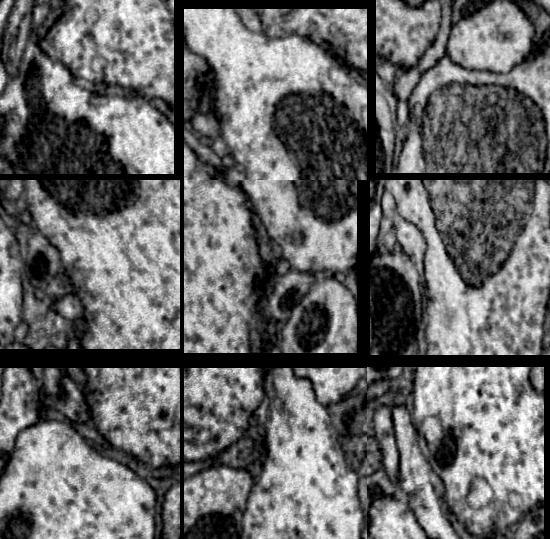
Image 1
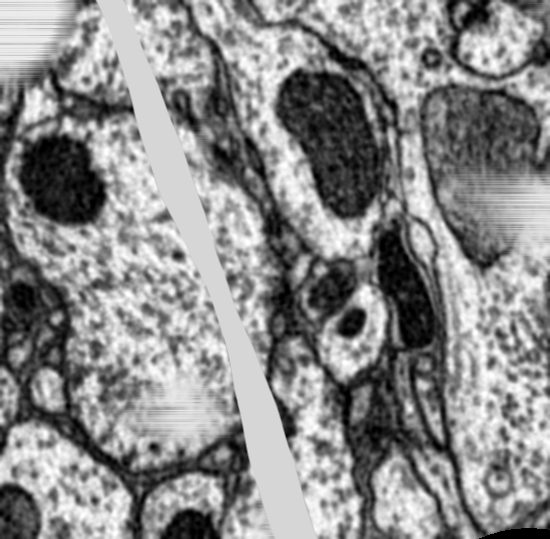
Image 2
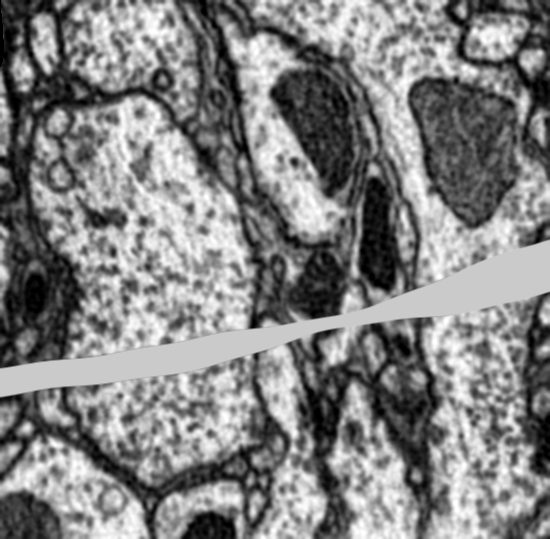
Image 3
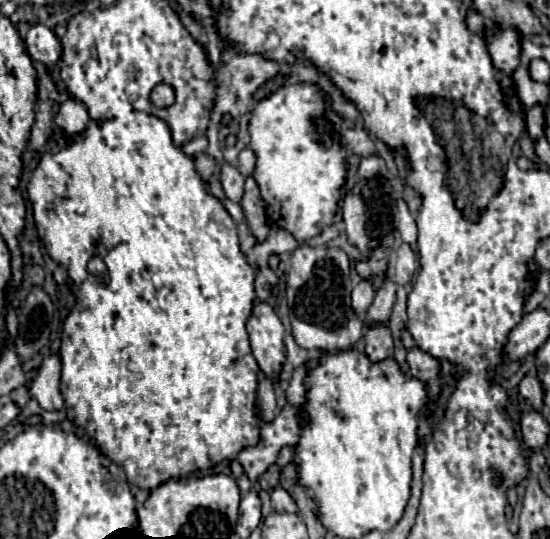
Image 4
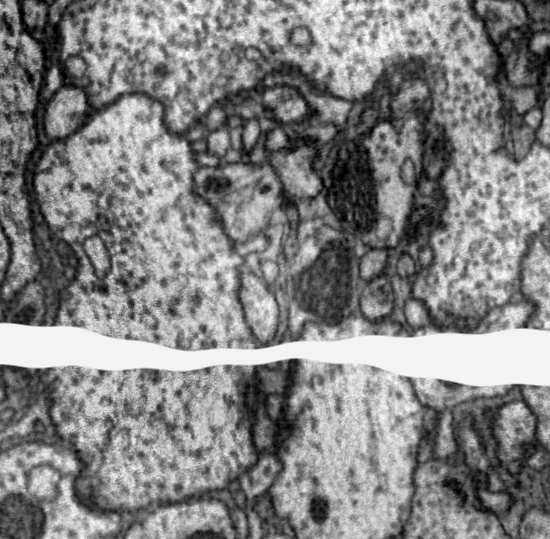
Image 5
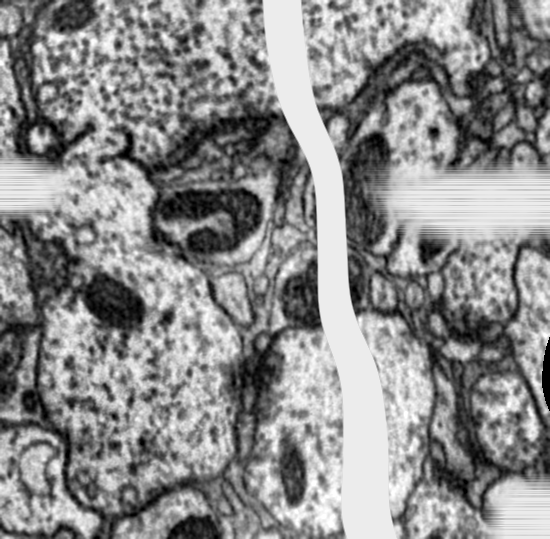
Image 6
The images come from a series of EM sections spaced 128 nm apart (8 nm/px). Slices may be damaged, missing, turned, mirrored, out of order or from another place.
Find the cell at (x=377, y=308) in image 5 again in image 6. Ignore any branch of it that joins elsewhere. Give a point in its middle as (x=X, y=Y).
(x=383, y=297)

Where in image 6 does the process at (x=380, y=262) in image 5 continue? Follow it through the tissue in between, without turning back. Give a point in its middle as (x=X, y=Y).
(x=424, y=247)

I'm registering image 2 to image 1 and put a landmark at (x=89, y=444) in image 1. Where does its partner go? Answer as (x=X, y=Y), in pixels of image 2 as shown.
(x=80, y=440)

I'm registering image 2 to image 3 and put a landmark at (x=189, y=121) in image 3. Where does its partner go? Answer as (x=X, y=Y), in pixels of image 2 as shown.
(x=204, y=134)

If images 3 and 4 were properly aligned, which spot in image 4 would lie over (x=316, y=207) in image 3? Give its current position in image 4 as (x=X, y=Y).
(x=318, y=216)

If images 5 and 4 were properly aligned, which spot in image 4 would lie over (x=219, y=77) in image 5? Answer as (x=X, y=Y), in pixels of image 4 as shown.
(x=217, y=99)

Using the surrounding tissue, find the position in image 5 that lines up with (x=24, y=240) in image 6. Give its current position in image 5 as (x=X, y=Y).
(x=42, y=225)

